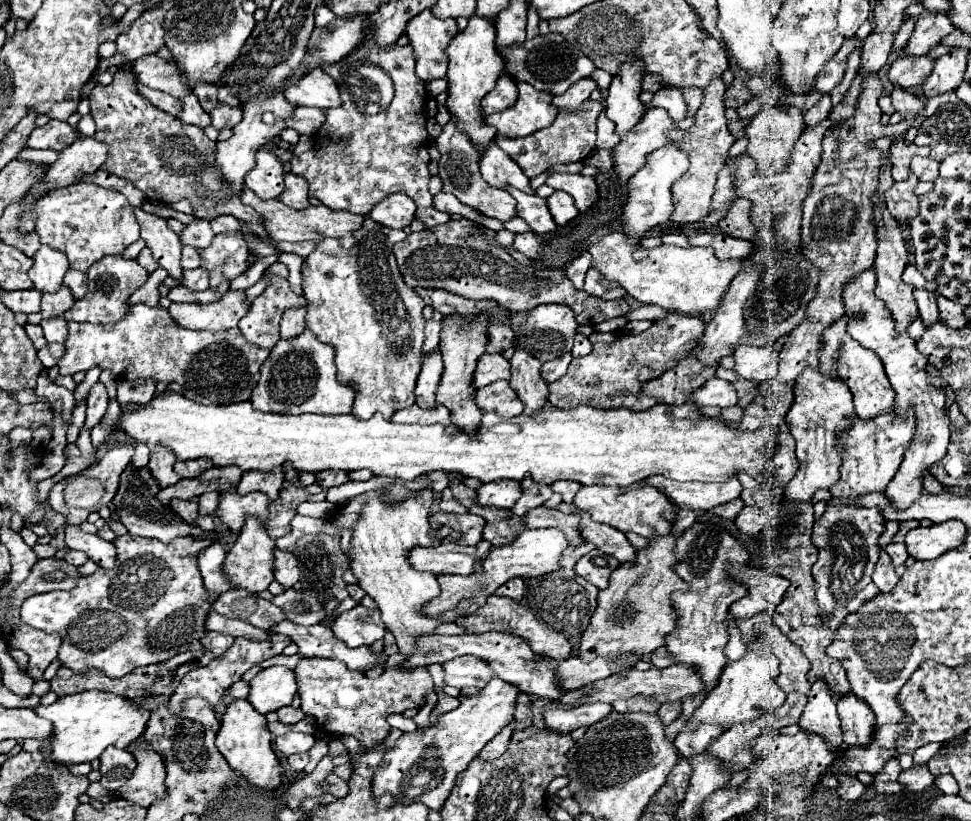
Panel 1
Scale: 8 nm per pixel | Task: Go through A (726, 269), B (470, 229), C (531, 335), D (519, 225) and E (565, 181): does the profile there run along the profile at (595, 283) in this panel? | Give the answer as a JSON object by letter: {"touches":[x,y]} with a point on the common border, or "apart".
{"A":{"touches":[609,280]},"B":{"touches":[600,297]},"C":"apart","D":"apart","E":"apart"}

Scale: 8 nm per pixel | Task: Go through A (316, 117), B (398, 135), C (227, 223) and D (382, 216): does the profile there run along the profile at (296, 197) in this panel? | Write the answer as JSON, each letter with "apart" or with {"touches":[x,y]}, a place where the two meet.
{"A":"apart","B":{"touches":[305,179]},"C":"apart","D":"apart"}

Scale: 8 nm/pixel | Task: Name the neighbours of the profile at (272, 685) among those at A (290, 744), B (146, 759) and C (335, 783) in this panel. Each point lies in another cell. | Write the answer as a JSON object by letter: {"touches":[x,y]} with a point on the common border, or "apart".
{"A":"apart","B":"apart","C":"apart"}

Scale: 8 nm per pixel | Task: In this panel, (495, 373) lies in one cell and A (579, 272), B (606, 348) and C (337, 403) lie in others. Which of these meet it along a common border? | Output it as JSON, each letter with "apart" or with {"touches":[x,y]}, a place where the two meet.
{"A":"apart","B":"apart","C":"apart"}

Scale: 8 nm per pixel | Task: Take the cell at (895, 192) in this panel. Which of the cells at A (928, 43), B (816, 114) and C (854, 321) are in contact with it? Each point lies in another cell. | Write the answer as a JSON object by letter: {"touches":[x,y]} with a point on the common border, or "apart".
{"A":"apart","B":"apart","C":"apart"}

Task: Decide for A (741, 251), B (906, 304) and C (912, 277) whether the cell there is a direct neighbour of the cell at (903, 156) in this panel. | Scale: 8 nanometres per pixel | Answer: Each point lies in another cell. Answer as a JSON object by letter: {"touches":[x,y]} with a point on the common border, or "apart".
{"A":"apart","B":{"touches":[890,161]},"C":"apart"}

